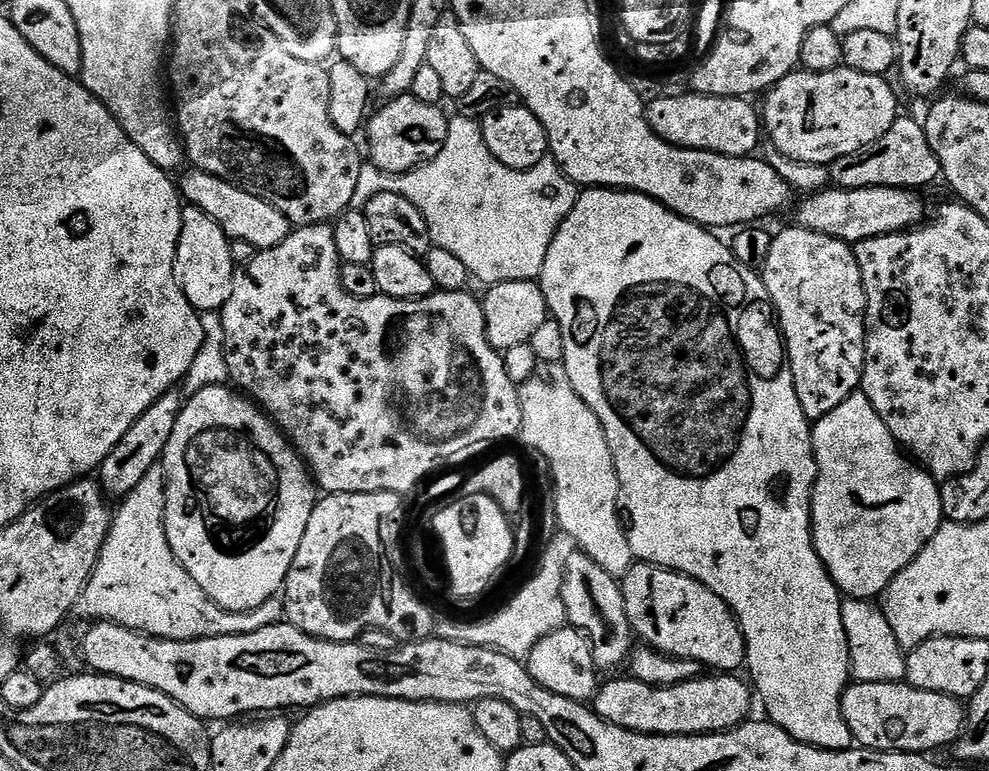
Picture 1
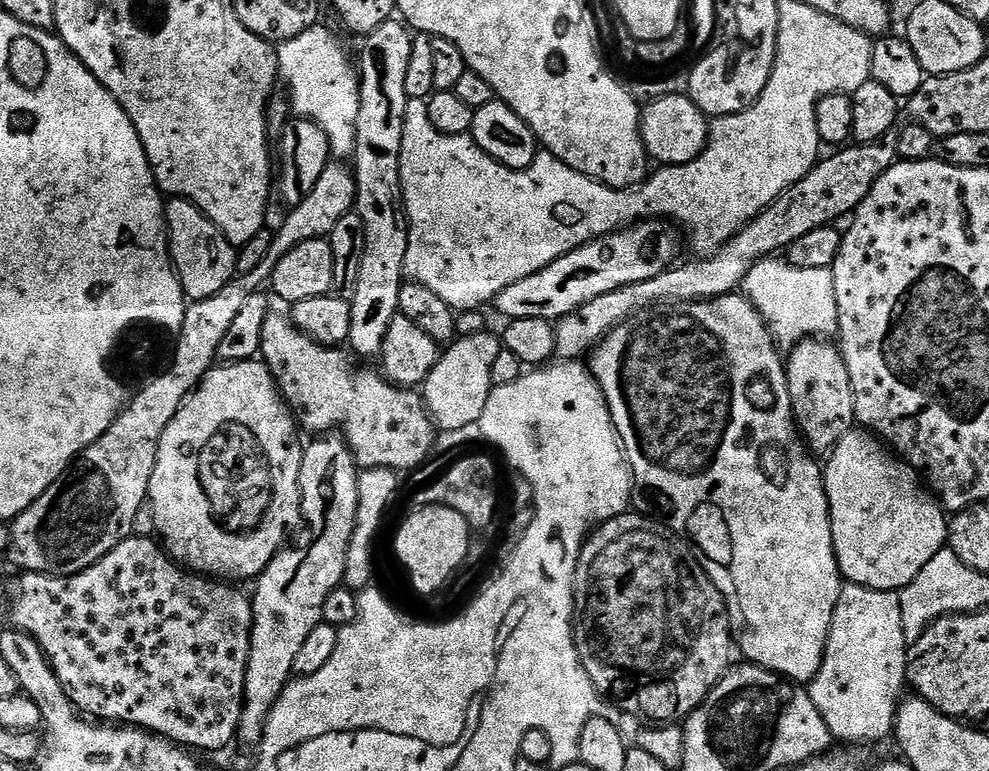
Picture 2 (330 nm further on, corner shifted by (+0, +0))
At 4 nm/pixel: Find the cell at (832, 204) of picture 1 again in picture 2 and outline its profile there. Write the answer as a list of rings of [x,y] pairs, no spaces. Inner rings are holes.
[[[645,218],[618,232],[611,232],[609,236],[578,246],[534,274],[515,277],[506,290],[496,295],[494,308],[504,315],[505,321],[542,318],[559,322],[578,306],[602,294],[610,294],[610,290],[630,286],[634,282],[646,282],[646,278],[654,278],[673,267],[678,260],[676,255],[680,252],[680,244],[668,228],[669,221],[663,218]]]

